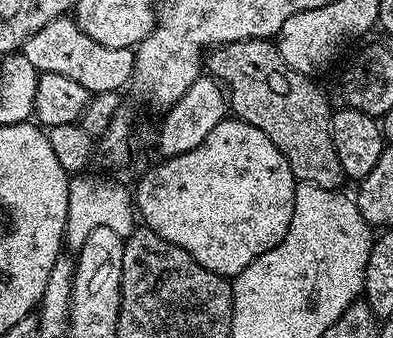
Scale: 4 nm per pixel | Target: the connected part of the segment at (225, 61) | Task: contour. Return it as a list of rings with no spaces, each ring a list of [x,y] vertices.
[[[243,39],[226,43],[222,47],[211,48],[206,55],[206,71],[213,79],[225,81],[226,99],[230,104],[230,111],[235,118],[254,125],[254,129],[262,129],[270,141],[286,157],[294,177],[301,183],[313,183],[322,189],[339,191],[346,183],[346,176],[342,169],[342,161],[338,161],[338,153],[334,149],[332,140],[332,116],[333,108],[328,108],[328,99],[315,87],[313,80],[286,65],[286,61],[279,55],[279,49],[275,42],[267,39]]]

